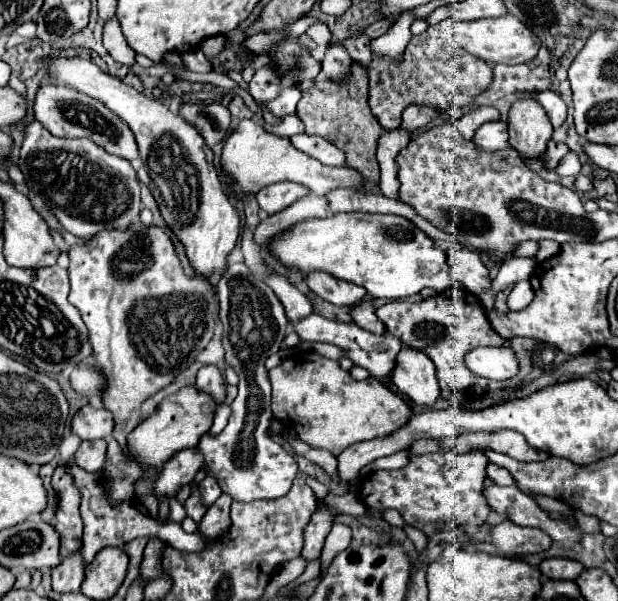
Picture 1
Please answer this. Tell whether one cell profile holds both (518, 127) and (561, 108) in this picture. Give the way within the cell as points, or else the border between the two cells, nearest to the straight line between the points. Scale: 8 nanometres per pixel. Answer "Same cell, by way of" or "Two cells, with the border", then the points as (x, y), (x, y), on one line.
Two cells, with the border (533, 96), (535, 101), (545, 110), (554, 129)

